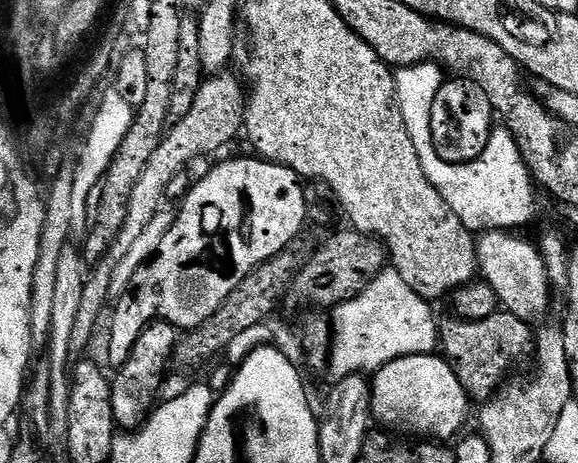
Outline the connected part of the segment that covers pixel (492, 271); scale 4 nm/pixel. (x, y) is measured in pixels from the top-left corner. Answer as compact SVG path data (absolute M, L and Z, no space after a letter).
M485 231L476 240L478 268L483 281L492 284L499 305L509 314L525 322L533 322L550 304L552 283L547 276L541 251L510 232Z

